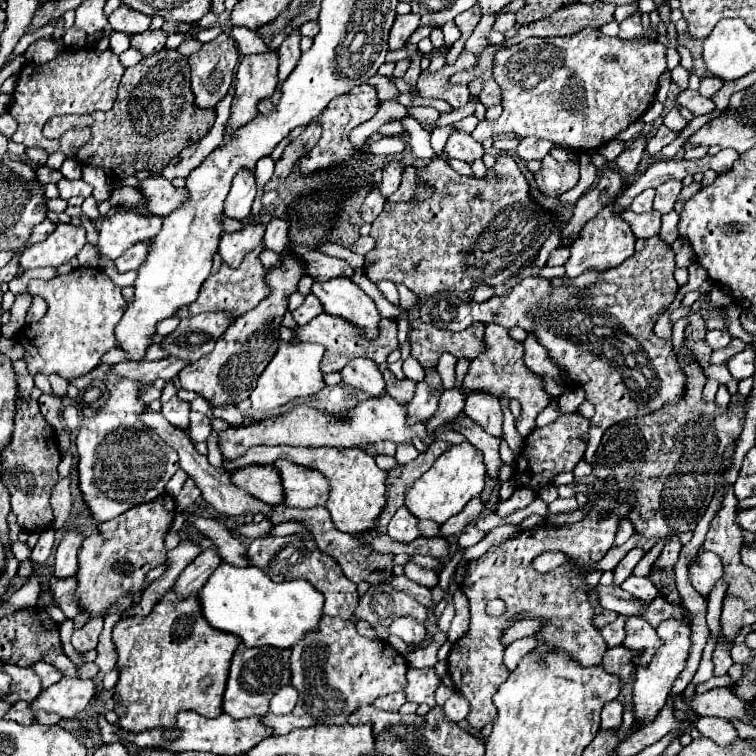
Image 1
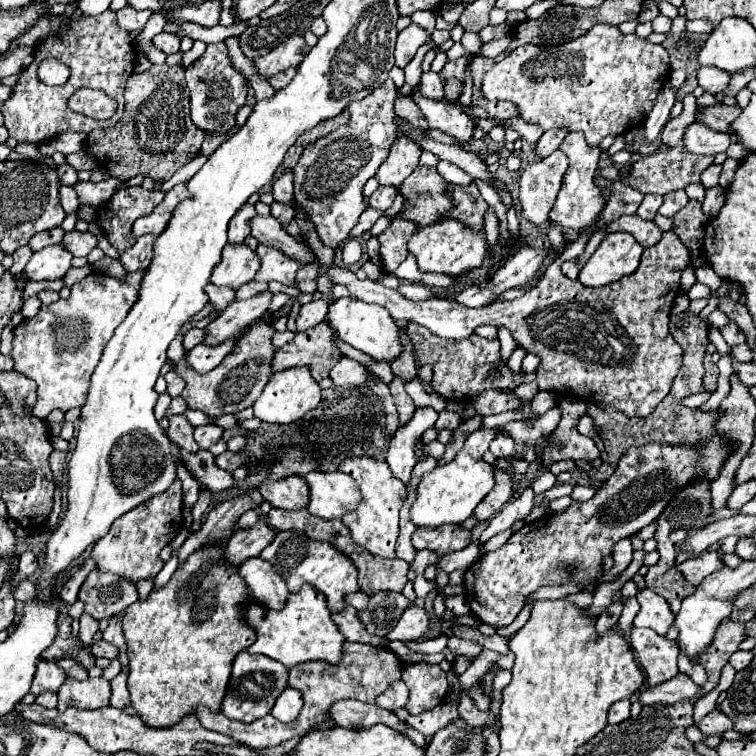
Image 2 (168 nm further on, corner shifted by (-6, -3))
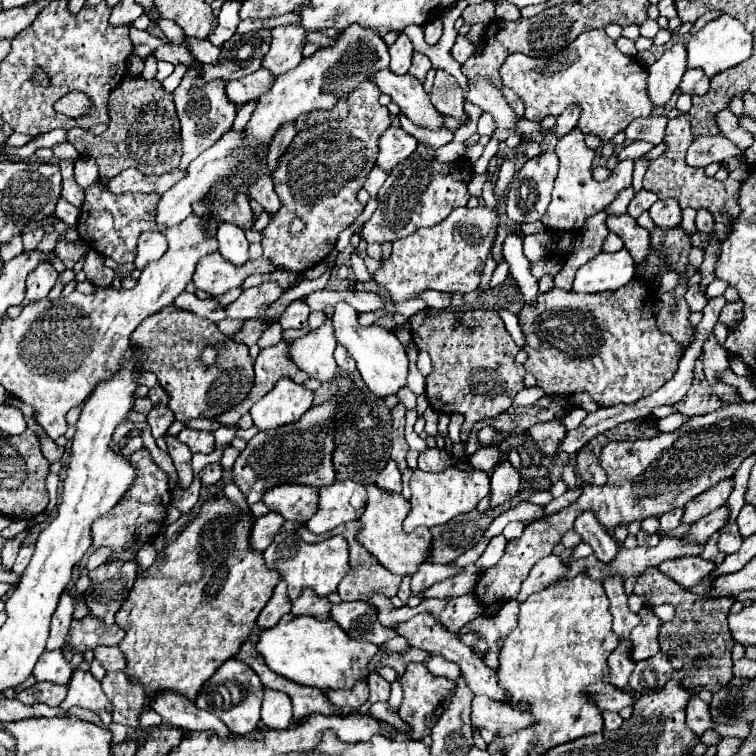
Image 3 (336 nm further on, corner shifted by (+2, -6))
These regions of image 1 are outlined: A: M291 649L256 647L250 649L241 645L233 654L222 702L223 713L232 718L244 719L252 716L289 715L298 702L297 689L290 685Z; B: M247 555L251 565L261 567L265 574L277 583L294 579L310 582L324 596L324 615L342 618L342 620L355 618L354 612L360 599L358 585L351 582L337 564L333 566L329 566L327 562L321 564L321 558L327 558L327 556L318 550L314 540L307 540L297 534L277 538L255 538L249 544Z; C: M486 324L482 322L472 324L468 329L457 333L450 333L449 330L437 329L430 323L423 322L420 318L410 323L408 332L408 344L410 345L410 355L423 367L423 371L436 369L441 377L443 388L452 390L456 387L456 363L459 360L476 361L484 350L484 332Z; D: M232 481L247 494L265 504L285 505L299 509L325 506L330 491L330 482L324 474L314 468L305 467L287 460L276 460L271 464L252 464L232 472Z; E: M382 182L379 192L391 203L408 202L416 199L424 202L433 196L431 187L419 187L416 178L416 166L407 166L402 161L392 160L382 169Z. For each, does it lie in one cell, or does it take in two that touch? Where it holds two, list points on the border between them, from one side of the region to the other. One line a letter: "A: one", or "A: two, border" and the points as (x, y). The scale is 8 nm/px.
A: two, border (289, 685), (281, 687), (270, 698), (270, 713)
B: one
C: two, border (458, 360), (450, 353), (445, 352), (439, 358), (435, 366), (436, 368)
D: two, border (274, 465), (279, 472), (284, 502)
E: two, border (406, 167), (403, 170), (398, 187), (386, 197)

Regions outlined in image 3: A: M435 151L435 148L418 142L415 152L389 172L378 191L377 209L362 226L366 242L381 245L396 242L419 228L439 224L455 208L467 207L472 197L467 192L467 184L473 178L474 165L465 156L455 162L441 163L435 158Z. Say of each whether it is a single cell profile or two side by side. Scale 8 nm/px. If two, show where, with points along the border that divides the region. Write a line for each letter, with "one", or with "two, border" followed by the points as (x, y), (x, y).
A: one

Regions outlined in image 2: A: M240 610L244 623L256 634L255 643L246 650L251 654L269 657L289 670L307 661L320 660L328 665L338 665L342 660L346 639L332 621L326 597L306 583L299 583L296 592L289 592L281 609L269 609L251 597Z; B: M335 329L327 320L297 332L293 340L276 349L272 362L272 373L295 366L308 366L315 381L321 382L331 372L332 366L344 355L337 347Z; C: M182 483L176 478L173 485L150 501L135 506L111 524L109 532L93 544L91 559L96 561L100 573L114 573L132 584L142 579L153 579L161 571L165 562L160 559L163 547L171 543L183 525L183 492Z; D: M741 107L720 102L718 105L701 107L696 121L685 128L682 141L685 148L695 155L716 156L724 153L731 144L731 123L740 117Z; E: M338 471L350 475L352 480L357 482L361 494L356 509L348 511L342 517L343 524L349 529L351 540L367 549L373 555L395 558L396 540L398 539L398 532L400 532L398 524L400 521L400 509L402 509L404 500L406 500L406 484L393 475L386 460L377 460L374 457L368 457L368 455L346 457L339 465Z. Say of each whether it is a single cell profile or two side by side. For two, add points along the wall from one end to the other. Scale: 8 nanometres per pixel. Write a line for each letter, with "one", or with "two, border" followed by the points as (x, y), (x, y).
A: one
B: one
C: one
D: two, border (696, 121), (698, 120), (719, 132), (730, 134)
E: one

